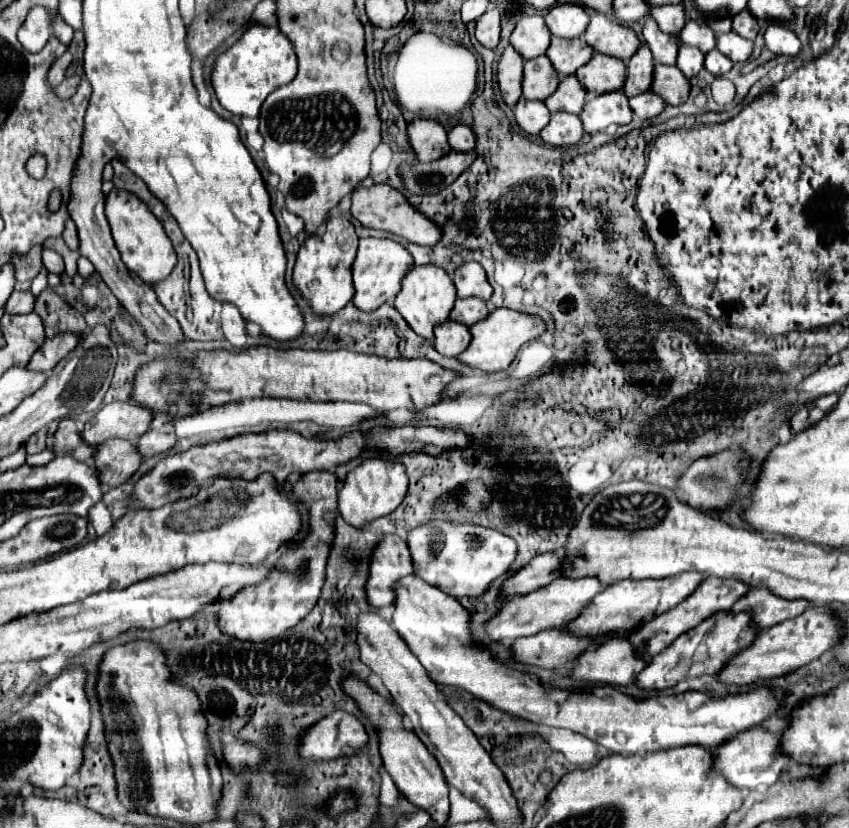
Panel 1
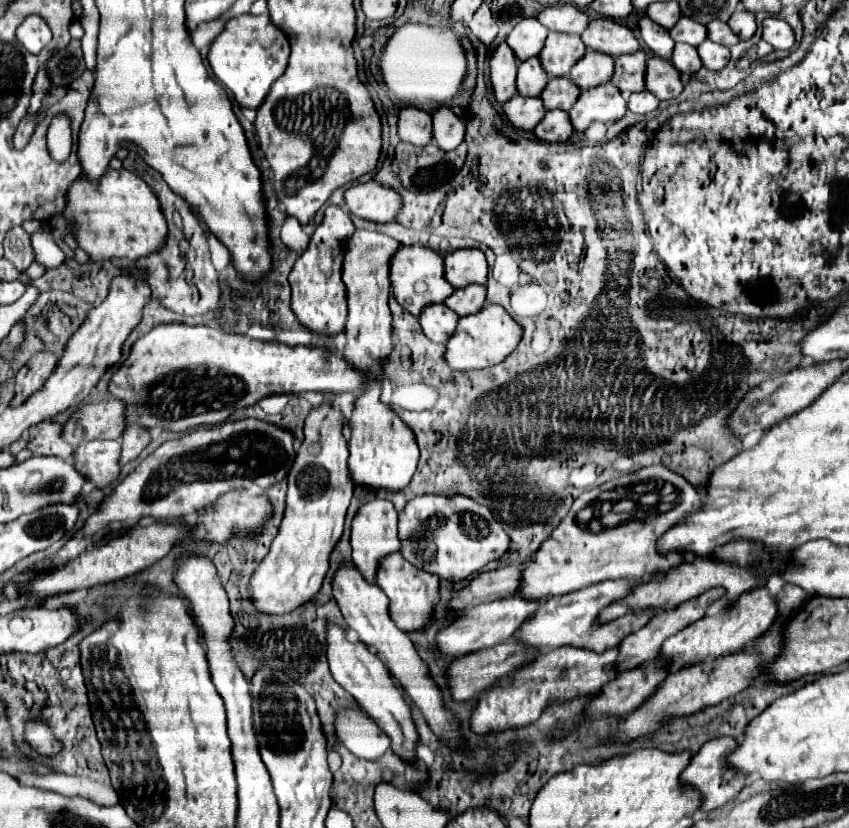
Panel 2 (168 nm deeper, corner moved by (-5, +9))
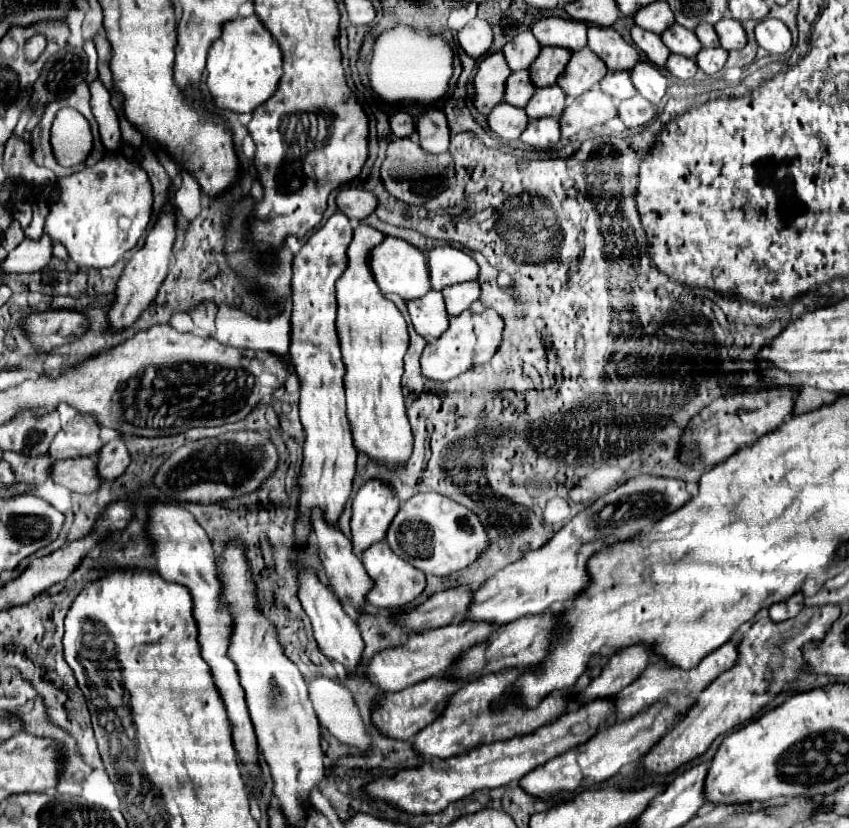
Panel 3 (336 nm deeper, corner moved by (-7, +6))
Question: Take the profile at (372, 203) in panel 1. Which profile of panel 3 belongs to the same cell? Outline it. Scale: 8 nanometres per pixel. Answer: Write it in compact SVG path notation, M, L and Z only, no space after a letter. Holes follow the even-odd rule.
M345 187L337 195L337 207L351 221L363 221L375 211L377 199L363 187Z

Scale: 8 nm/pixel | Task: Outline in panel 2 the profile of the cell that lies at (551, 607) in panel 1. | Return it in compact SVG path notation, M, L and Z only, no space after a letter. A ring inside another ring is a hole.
M511 596L511 598L467 608L455 618L455 622L449 628L437 634L439 650L447 652L449 656L457 656L457 654L469 654L475 650L491 648L491 646L497 646L499 642L507 642L513 638L519 624L531 618L531 612L535 612L537 608L539 608L539 602L529 602L527 598L521 598L521 596Z

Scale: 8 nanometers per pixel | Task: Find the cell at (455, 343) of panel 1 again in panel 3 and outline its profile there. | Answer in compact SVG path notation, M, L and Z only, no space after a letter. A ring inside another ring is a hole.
M429 291L425 297L407 301L407 311L413 327L425 339L437 339L449 325L445 303L439 291Z

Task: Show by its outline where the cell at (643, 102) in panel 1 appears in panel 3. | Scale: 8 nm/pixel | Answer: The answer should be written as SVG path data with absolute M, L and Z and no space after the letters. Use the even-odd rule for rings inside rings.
M635 95L627 101L621 101L617 107L617 115L623 121L623 125L629 127L637 127L637 125L647 125L653 113L653 105L649 101L645 101L641 95Z

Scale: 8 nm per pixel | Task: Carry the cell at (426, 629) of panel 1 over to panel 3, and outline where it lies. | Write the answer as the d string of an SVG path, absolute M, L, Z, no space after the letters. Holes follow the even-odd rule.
M385 541L365 549L361 561L373 581L373 589L367 593L367 599L379 609L399 609L399 605L407 605L425 589L425 575L419 569L413 569L407 561L401 561L401 557L397 557Z

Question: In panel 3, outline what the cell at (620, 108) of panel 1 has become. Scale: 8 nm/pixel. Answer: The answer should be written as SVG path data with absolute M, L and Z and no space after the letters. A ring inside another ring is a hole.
M591 89L589 93L577 97L573 103L565 107L565 113L559 119L561 135L571 137L593 125L603 125L615 115L617 115L615 103L599 89Z

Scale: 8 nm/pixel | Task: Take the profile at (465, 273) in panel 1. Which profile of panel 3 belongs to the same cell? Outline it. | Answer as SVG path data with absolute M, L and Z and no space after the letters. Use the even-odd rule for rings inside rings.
M439 245L425 253L429 265L429 281L435 291L441 291L447 285L473 281L479 275L479 265L467 253L451 247Z

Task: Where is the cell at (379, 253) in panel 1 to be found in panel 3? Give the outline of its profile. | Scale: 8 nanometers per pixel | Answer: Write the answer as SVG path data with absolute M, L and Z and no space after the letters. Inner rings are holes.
M357 225L353 241L349 245L349 267L337 281L337 335L343 351L343 361L347 365L345 375L345 389L347 389L347 417L353 429L353 441L357 451L367 453L369 457L375 457L379 461L395 461L403 463L409 459L413 449L413 433L411 425L405 415L405 403L401 393L401 375L403 375L403 355L409 347L409 333L407 323L399 309L387 301L381 291L377 289L377 283L373 283L373 273L367 265L367 257L375 245L381 243L385 235L369 225Z

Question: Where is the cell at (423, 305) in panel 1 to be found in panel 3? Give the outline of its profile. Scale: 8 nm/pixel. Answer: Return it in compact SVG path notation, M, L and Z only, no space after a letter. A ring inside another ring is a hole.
M387 235L381 245L375 245L369 253L369 267L381 293L397 293L401 299L417 299L431 291L425 255L403 239Z

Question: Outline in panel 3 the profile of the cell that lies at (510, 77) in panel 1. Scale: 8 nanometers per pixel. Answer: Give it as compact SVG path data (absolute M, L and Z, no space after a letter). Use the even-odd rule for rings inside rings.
M491 53L479 63L479 71L473 81L473 107L485 117L503 99L505 81L511 75L507 61L501 53Z

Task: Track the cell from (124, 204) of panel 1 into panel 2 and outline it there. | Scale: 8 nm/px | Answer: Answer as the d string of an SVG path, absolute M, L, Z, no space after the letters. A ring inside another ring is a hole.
M113 170L99 180L97 186L85 178L77 178L67 196L65 218L75 224L75 238L79 248L89 252L91 260L127 258L131 262L159 252L167 244L167 222L153 190L129 170Z

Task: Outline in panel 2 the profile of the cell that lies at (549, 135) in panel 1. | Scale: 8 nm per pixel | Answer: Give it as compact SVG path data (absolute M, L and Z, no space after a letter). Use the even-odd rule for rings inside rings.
M549 110L543 122L537 124L533 134L547 142L567 142L573 136L575 128L571 126L571 118L563 110Z

